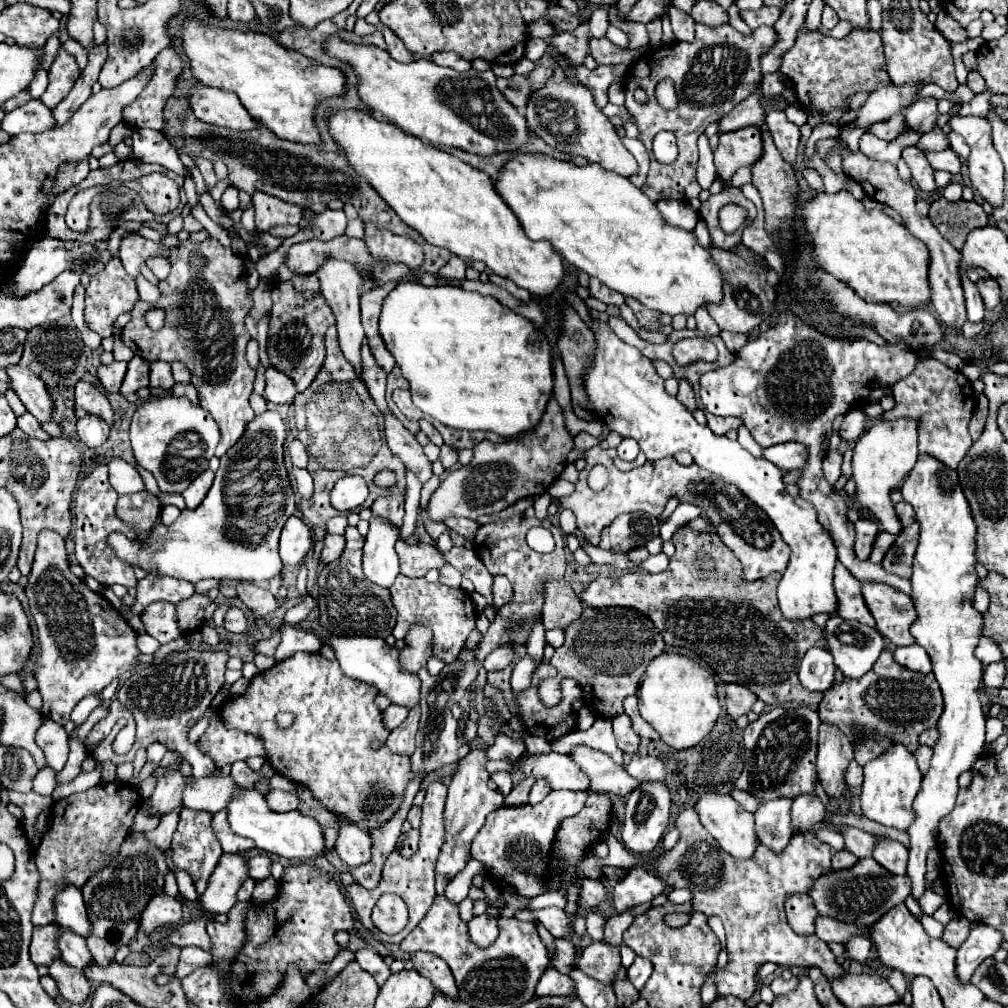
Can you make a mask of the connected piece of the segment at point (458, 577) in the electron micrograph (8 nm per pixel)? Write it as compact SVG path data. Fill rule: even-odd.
M446 564L439 570L439 582L447 586L460 589L462 578L462 574L450 564Z

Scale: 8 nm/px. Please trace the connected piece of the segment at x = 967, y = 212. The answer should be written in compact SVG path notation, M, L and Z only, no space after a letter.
M937 198L929 208L929 220L959 250L969 228L987 224L987 214L977 202L949 202L945 198Z

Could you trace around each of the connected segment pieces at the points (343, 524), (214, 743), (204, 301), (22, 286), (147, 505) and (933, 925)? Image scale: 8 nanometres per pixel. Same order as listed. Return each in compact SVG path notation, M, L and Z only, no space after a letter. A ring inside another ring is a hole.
M337 516L337 518L331 518L327 520L327 532L333 532L333 534L343 534L347 528L347 518L345 516Z
M211 714L211 724L205 734L197 740L197 746L203 754L211 756L217 766L233 764L237 760L247 760L249 756L265 758L263 742L257 736L243 732L231 732L219 724L219 714Z
M131 236L131 238L125 238L121 242L121 248L119 248L119 258L121 258L127 274L133 276L133 278L137 278L141 274L141 266L147 262L147 258L157 256L157 254L169 258L169 262L171 262L169 276L157 284L157 288L161 292L161 298L157 300L157 304L151 304L151 306L163 308L167 312L165 326L159 332L153 332L145 324L145 318L143 318L143 314L145 314L145 310L149 310L149 306L141 306L141 300L139 300L131 310L131 322L123 328L121 338L123 338L125 346L135 350L135 354L141 356L147 362L153 362L153 360L165 360L169 364L171 362L183 362L193 372L193 386L199 392L199 404L201 404L203 410L207 410L213 416L213 420L217 422L217 426L221 430L221 440L217 444L215 456L223 456L245 434L247 424L255 418L255 414L249 406L249 396L253 392L255 370L247 364L247 358L245 358L245 346L247 346L251 336L245 330L243 320L245 320L245 316L247 316L247 312L253 304L251 298L247 296L245 268L243 268L241 258L237 258L237 254L233 254L233 250L223 248L217 240L205 240L205 242L185 240L185 242L179 242L177 248L165 248L163 244L145 240L141 236ZM193 250L197 250L197 252L201 252L209 258L209 266L207 266L207 270L203 270L203 274L189 272L187 258Z
M45 236L31 252L27 252L23 264L15 270L15 284L17 284L17 294L23 296L25 292L33 292L55 280L63 270L71 270L77 274L89 274L95 276L103 272L105 264L113 258L109 252L109 238L99 240L99 242L79 242L79 240L57 240Z
M135 492L119 496L117 500L117 516L121 522L125 522L129 528L133 528L137 534L149 532L153 524L157 522L161 512L161 504L157 502L157 496L151 492Z
M921 914L921 918L919 918L919 922L923 924L923 928L925 928L925 932L931 936L931 938L941 938L941 934L943 934L943 924L939 924L933 916L927 916L927 914Z

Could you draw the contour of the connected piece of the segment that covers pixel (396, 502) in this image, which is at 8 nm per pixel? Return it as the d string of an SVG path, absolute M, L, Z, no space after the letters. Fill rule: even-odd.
M403 494L379 496L373 502L371 512L377 514L377 516L383 516L387 520L391 520L397 528L401 528L401 522L403 522Z

